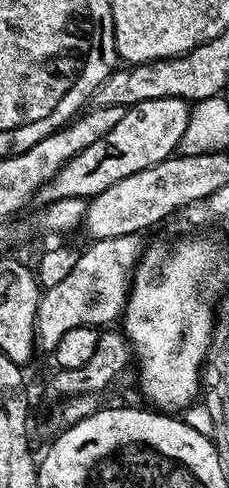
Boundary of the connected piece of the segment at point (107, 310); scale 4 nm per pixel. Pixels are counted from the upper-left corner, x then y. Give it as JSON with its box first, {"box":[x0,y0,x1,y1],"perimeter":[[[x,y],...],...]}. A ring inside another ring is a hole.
{"box":[36,235,142,351],"perimeter":[[[118,235],[114,239],[92,241],[88,250],[80,253],[74,271],[54,287],[40,294],[40,306],[36,316],[36,344],[41,350],[54,351],[58,339],[70,331],[70,327],[108,327],[121,316],[128,302],[128,291],[136,262],[142,252],[141,238],[137,235]]]}

